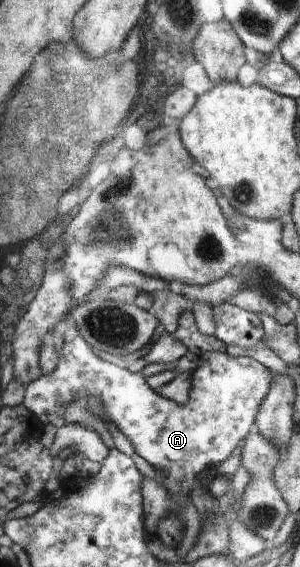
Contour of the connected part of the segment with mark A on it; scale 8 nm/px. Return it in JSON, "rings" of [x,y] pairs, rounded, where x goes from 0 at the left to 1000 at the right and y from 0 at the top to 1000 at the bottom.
{"rings":[[[237,564],[197,578],[210,586],[213,607],[190,647],[177,658],[143,661],[83,683],[77,718],[110,732],[170,728],[207,732],[230,721],[230,711],[263,700],[330,700],[350,714],[363,739],[437,778],[453,801],[543,838],[537,854],[590,891],[630,884],[637,855],[663,834],[677,834],[700,822],[730,822],[770,802],[797,778],[830,765],[830,757],[853,744],[867,718],[907,683],[907,656],[867,638],[830,628],[770,628],[753,621],[697,619],[663,628],[657,651],[633,660],[630,707],[617,714],[590,714],[527,697],[467,656],[437,656],[423,649],[390,647],[323,630],[317,617],[270,594],[270,587]]]}

